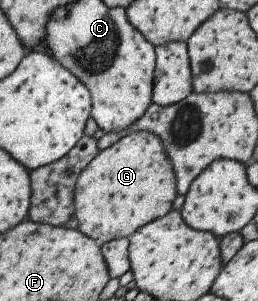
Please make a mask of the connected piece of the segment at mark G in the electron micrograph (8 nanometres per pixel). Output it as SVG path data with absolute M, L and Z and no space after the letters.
M145 130L125 133L115 138L111 147L98 152L78 177L74 191L74 216L78 221L78 230L102 246L111 240L128 238L140 227L167 215L172 210L171 206L177 195L174 167L166 154L162 139Z

